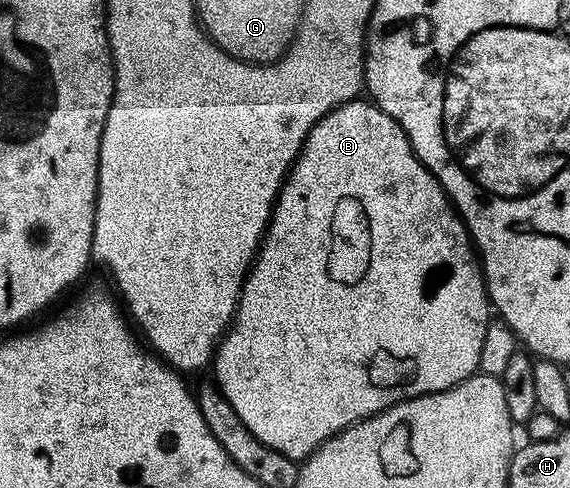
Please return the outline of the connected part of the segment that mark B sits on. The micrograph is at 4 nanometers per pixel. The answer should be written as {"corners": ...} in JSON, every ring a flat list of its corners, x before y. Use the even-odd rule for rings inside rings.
{"corners":[[371,101,347,102,314,124,308,139,304,141,304,147,300,149,300,155,288,171,280,195,276,198,272,218,268,221,268,231,256,251,256,261,244,279,232,325,224,331,214,351,214,382,230,408,238,412,238,420,242,420,242,424,246,424,246,428,254,432,262,444,266,444,266,448,272,448,274,452,293,460,303,460,326,440,354,423,361,422,363,418,381,414,386,408,404,402,407,398,449,390,477,373,481,369,480,357,484,354,484,341,488,338,488,314,488,289,484,286,478,255,463,220,444,195,444,189,418,160,410,148,406,132,402,132,393,118,386,116,386,112,382,112]]}

